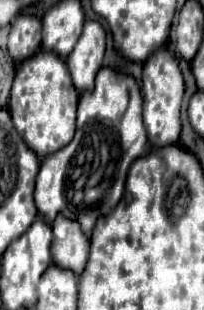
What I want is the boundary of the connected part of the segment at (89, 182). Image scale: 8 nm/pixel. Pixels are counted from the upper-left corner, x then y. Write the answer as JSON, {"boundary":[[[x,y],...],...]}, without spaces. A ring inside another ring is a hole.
{"boundary":[[[99,69],[95,89],[79,99],[77,133],[73,141],[41,161],[35,183],[35,205],[47,223],[59,213],[79,221],[85,235],[91,235],[95,221],[111,213],[121,201],[131,163],[145,155],[147,133],[141,119],[143,97],[131,77],[117,75],[113,69]]]}

